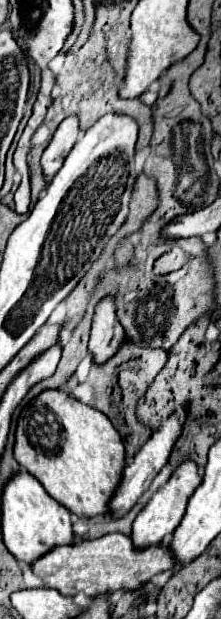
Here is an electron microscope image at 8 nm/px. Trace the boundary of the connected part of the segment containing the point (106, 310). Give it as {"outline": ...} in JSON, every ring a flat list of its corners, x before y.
{"outline":[[108,296,96,306,88,352,96,364,104,364,120,350,124,340,124,328,120,328,114,314,114,298]]}

